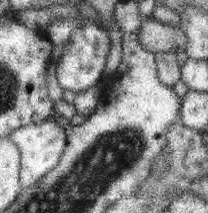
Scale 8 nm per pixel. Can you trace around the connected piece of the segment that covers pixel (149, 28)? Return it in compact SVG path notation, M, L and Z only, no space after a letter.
M150 17L144 22L140 32L142 47L153 53L176 53L186 51L188 37L181 27L166 25Z

